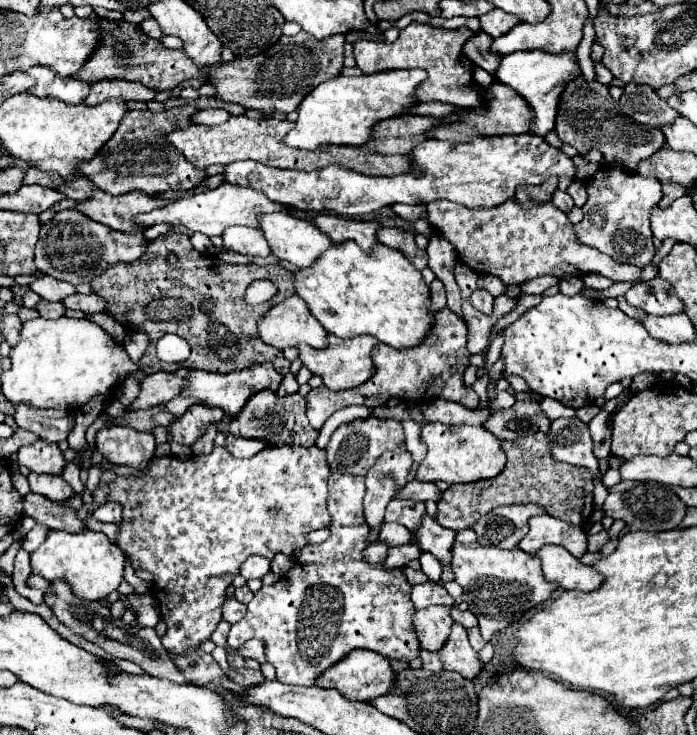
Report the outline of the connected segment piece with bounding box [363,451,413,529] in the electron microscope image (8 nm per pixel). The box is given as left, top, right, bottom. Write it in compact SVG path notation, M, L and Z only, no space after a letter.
M407 451L383 453L381 461L367 473L367 493L363 499L363 517L371 529L379 529L385 523L385 507L395 499L395 493L407 483L411 469L411 455Z

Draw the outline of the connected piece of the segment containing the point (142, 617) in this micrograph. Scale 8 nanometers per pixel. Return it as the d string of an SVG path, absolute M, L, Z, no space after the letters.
M133 593L133 595L129 595L129 601L133 605L133 611L137 613L139 625L143 625L143 627L155 627L157 625L157 621L161 619L159 603L155 601L155 597L151 593L145 593L145 595Z

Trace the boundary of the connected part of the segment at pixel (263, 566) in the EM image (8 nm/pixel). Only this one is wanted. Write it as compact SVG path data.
M249 557L241 567L241 575L245 579L263 579L267 573L269 573L269 559L263 557Z

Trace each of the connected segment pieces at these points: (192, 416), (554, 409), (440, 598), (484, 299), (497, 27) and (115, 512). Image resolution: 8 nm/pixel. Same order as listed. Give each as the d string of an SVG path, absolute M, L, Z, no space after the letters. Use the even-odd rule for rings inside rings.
M193 405L187 409L183 417L179 417L175 423L171 423L169 433L171 439L181 445L193 445L211 423L221 423L223 411L217 407L205 407L205 405Z
M543 398L540 402L541 409L545 416L551 420L557 419L559 417L571 418L575 416L576 411L570 407L565 407L559 401L551 398Z
M423 583L423 585L415 585L413 593L411 593L413 605L417 609L425 609L431 605L443 605L443 607L453 607L455 599L451 599L451 595L447 593L447 589L440 583Z
M475 289L473 295L471 295L471 305L475 309L479 309L481 313L491 315L491 311L493 311L493 297L487 291L483 291L483 289Z
M493 9L487 15L481 15L481 27L487 35L491 35L493 39L507 33L509 29L513 29L513 25L517 25L519 19L511 13L503 13L501 9Z
M105 503L93 511L93 517L103 523L121 523L121 505L117 503Z

